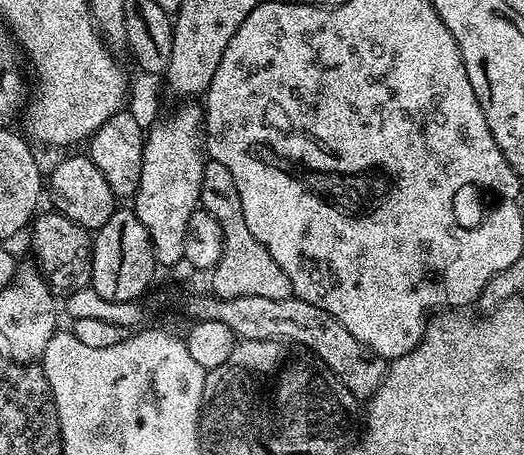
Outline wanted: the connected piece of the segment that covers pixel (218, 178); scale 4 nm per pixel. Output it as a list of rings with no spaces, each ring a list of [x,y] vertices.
[[[210,161],[203,164],[201,177],[201,193],[199,194],[199,207],[214,217],[217,225],[221,225],[223,234],[223,248],[221,261],[210,272],[210,290],[221,299],[233,297],[270,297],[272,301],[292,298],[291,282],[285,277],[285,269],[269,257],[269,249],[253,237],[249,225],[245,225],[245,212],[241,210],[241,197],[237,193],[237,185],[229,174],[225,165]]]

